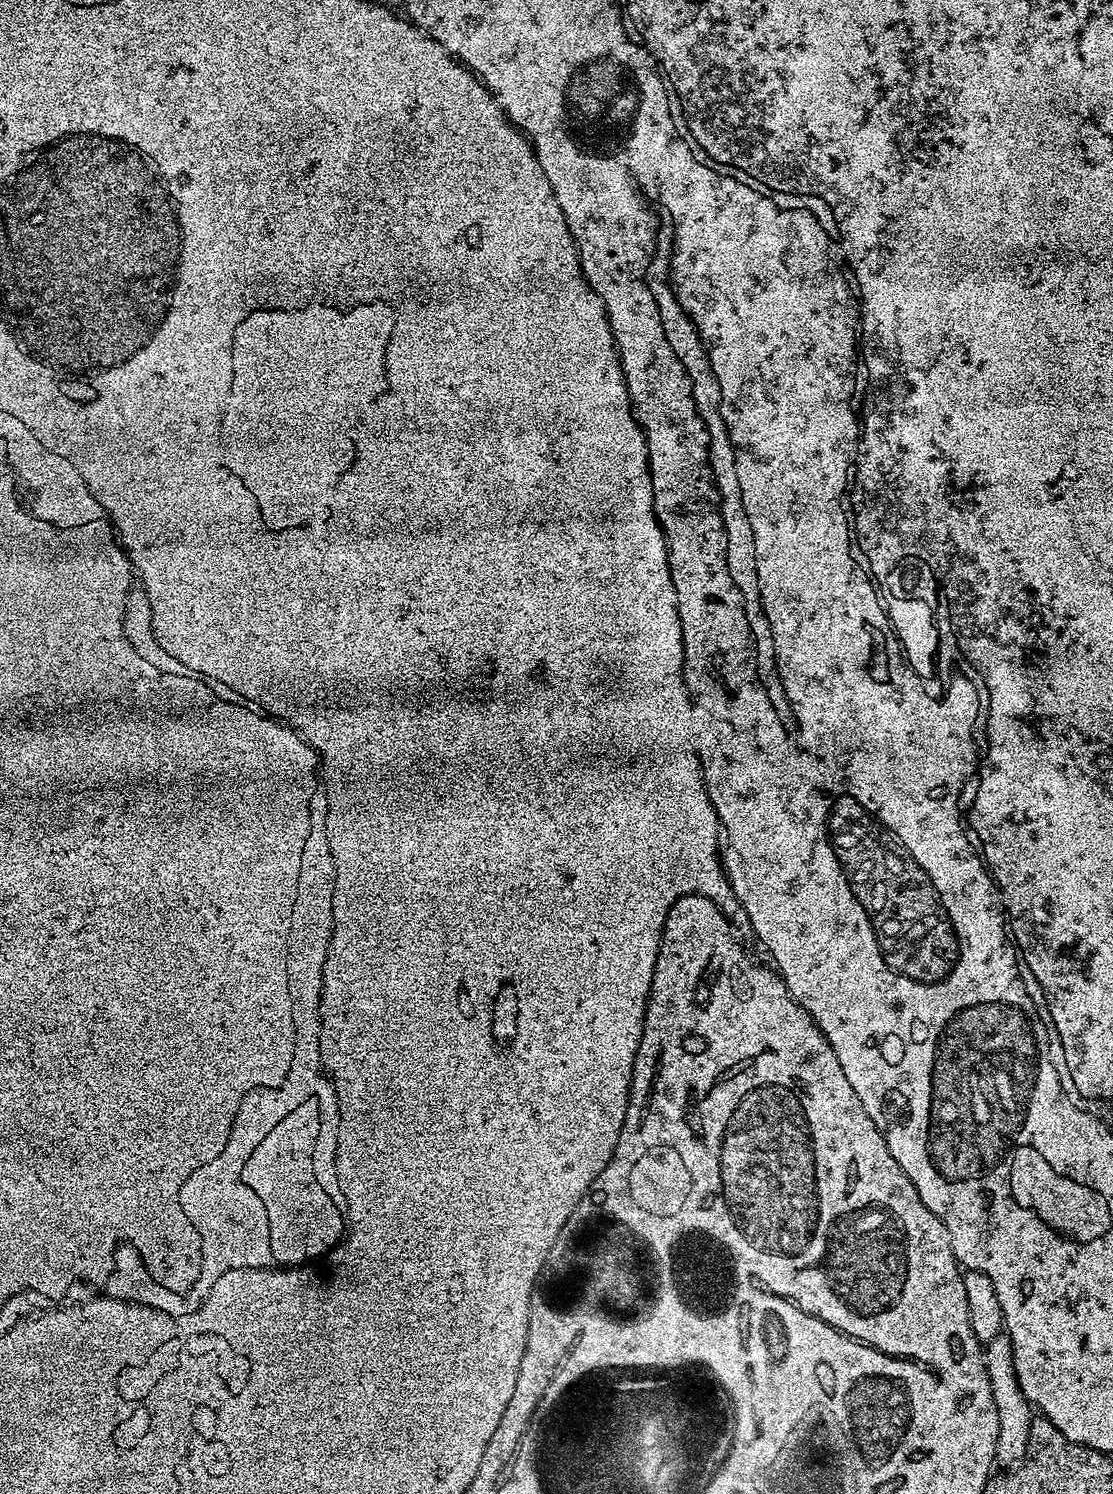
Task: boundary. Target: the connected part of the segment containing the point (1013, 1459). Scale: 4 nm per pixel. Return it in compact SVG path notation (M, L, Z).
M1007 1334L995 1336L983 1349L982 1368L986 1373L986 1383L990 1386L994 1406L998 1406L998 1446L996 1447L996 1464L1008 1470L1019 1465L1028 1455L1030 1442L1030 1426L1034 1422L1034 1409L1028 1403L1026 1394L1022 1394L1022 1386L1018 1382L1018 1374L1014 1370L1014 1350L1012 1340Z

